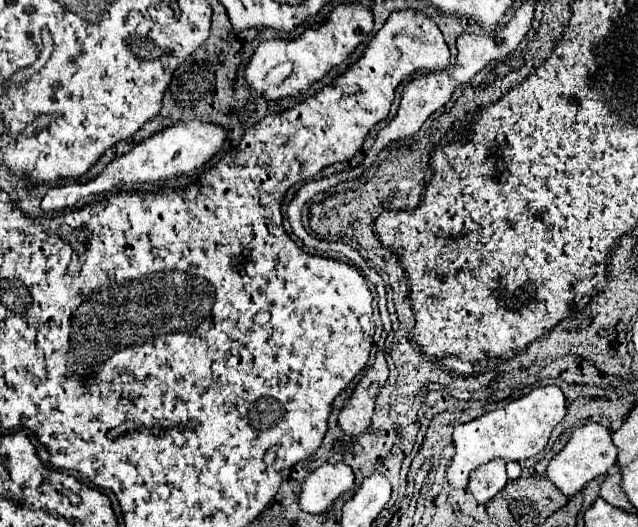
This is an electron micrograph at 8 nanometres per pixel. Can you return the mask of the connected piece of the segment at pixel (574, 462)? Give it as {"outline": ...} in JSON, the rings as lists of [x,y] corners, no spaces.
{"outline":[[[586,423],[582,427],[578,427],[572,437],[568,439],[568,443],[564,445],[564,449],[560,453],[556,453],[546,469],[546,477],[566,495],[572,497],[576,495],[588,481],[606,475],[606,471],[616,463],[616,455],[618,449],[614,447],[612,439],[610,439],[610,429],[602,427],[600,423]]]}

